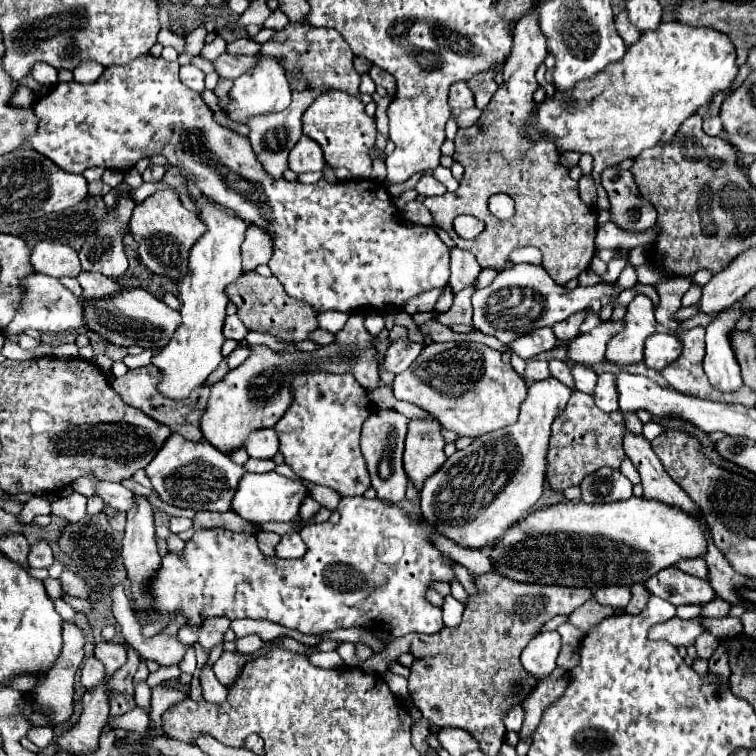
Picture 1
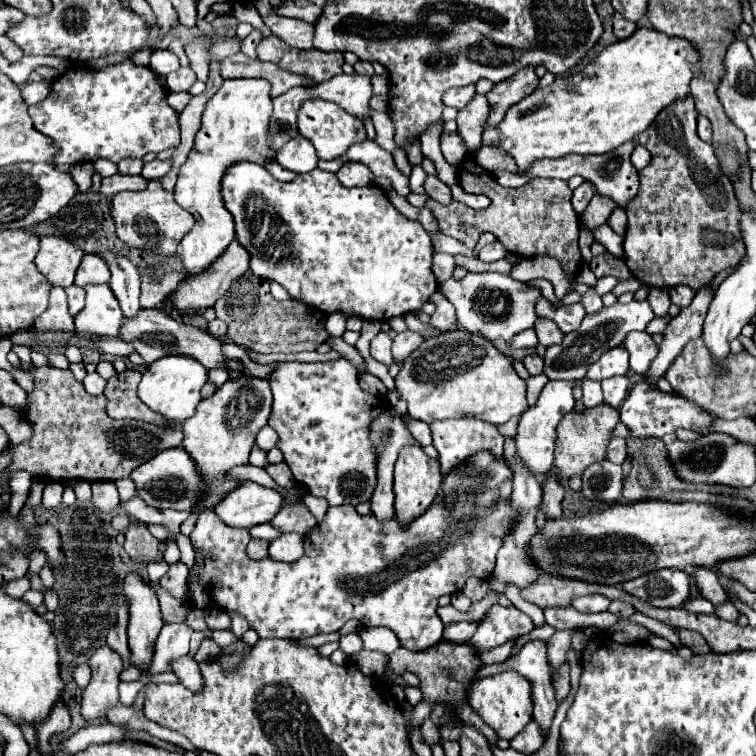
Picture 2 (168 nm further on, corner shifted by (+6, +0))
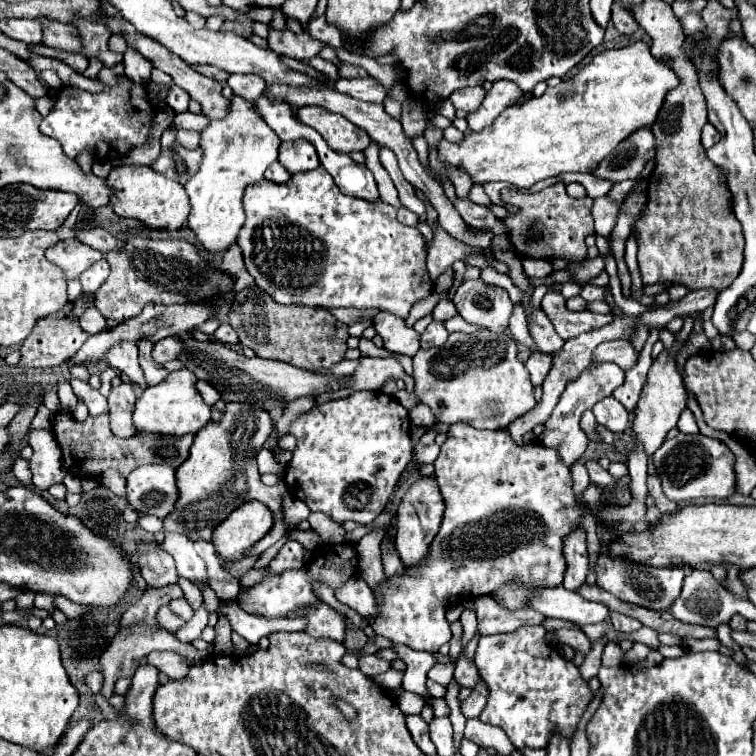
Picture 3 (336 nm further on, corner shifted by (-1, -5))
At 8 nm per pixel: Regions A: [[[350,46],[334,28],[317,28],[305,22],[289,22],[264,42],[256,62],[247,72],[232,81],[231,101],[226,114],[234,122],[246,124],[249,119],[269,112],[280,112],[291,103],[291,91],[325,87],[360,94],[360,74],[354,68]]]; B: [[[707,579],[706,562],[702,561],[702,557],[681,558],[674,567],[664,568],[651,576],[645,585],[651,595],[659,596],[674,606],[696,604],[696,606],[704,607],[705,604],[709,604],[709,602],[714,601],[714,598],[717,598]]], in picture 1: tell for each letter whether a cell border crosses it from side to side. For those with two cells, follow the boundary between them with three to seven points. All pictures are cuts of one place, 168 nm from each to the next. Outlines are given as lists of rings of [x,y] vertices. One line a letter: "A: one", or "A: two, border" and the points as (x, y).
A: two, border (260, 53), (273, 55), (282, 64), (288, 86), (291, 90)
B: two, border (674, 565), (687, 573), (706, 580)

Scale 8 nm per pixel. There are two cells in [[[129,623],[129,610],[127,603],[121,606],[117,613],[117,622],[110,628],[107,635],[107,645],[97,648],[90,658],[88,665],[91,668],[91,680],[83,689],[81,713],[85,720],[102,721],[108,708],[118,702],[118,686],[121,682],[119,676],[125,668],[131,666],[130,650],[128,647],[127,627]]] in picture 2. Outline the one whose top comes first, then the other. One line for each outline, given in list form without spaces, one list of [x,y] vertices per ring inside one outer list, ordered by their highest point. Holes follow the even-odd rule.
[[[127,603],[121,606],[117,613],[117,622],[110,628],[107,635],[107,645],[118,652],[123,661],[123,666],[128,668],[131,666],[130,650],[128,647],[127,627],[129,623],[129,610]]]
[[[108,645],[97,648],[90,658],[88,665],[91,668],[91,680],[88,686],[83,689],[81,701],[81,713],[85,720],[89,721],[102,721],[106,715],[108,708],[118,702],[118,686],[121,682],[119,676],[124,671],[122,658],[118,652],[112,650]]]

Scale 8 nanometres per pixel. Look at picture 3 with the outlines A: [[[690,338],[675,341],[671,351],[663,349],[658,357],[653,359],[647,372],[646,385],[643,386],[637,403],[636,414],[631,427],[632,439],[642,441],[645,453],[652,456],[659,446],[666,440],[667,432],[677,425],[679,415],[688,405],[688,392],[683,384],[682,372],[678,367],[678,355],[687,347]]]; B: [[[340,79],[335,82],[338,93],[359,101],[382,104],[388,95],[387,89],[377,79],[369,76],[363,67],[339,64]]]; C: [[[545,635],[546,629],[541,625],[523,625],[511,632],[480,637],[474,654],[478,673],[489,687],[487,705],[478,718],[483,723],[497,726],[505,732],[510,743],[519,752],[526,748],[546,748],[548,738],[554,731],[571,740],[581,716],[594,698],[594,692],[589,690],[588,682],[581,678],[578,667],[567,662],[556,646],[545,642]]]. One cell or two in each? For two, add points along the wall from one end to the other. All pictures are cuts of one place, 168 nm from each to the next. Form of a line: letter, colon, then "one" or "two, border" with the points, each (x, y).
A: one
B: two, border (340, 77), (355, 77), (369, 77)
C: one

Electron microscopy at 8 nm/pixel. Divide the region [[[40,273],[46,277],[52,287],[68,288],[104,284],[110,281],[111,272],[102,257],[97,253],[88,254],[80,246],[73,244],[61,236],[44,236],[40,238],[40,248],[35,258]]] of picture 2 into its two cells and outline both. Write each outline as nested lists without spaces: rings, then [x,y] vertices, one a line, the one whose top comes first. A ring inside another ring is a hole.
[[[44,236],[40,238],[35,264],[52,287],[66,289],[74,285],[76,271],[84,255],[80,246],[61,236]]]
[[[85,253],[82,263],[76,271],[74,285],[85,287],[88,285],[104,284],[110,281],[111,272],[102,257],[97,253]]]

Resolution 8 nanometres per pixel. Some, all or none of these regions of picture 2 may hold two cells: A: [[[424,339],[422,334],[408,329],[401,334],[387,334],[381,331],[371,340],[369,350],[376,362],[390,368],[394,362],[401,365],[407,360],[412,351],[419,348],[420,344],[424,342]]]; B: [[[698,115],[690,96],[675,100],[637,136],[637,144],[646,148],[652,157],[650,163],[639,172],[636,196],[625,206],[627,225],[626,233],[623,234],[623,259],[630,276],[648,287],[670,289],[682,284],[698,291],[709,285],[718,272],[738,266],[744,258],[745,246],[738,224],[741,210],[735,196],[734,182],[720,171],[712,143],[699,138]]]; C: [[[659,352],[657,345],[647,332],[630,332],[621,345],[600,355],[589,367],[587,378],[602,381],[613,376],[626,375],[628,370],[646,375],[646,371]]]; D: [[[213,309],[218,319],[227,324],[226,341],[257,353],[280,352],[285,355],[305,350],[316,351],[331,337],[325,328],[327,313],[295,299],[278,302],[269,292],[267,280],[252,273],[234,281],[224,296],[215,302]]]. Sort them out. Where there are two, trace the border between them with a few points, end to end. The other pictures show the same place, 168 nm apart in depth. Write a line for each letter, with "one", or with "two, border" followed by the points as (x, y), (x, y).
A: two, border (392, 334), (391, 353), (395, 361)
B: one
C: two, border (620, 346), (627, 351), (629, 369)
D: one

